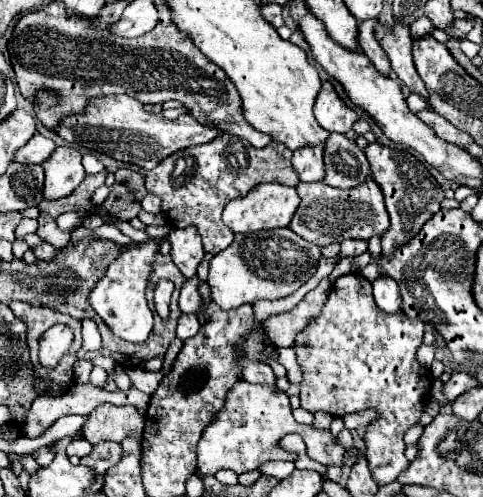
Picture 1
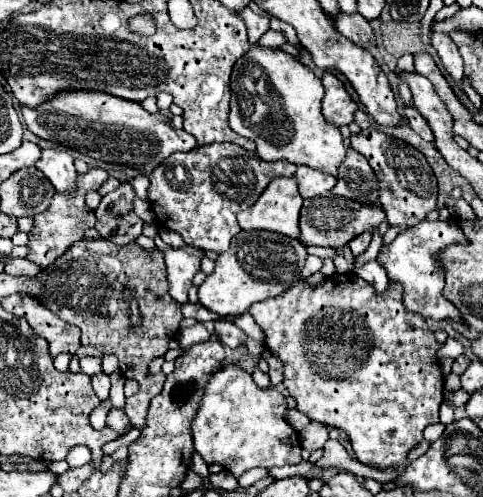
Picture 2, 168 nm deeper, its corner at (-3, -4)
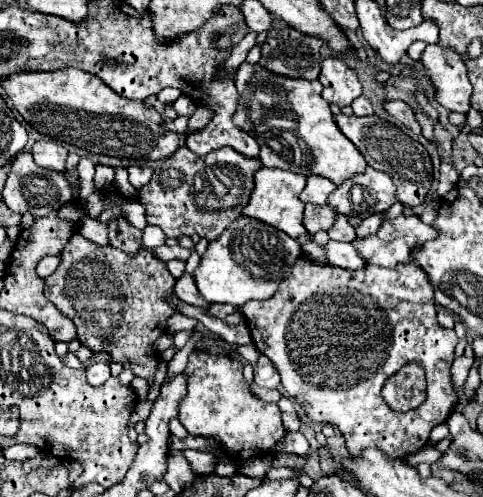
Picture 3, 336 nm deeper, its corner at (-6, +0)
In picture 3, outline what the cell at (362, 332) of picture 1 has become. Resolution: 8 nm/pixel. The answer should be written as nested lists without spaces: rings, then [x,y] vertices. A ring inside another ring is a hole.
[[[300,255],[296,259],[296,263],[292,265],[292,273],[278,285],[278,291],[274,293],[274,297],[266,299],[266,301],[248,301],[240,307],[248,327],[250,327],[250,333],[252,333],[252,341],[256,345],[256,349],[266,355],[274,367],[278,369],[280,377],[282,377],[282,387],[288,391],[290,397],[296,397],[296,401],[304,407],[306,415],[312,419],[312,421],[320,421],[320,423],[328,423],[332,427],[338,427],[340,433],[344,435],[346,439],[346,449],[350,453],[360,453],[360,449],[368,449],[368,447],[378,447],[378,449],[384,449],[384,453],[392,453],[392,457],[408,457],[416,451],[420,451],[422,447],[428,445],[428,439],[430,439],[430,431],[432,427],[444,423],[450,413],[454,411],[456,403],[458,403],[458,393],[454,389],[454,383],[452,383],[452,377],[450,377],[450,367],[452,367],[452,361],[454,361],[454,347],[458,343],[458,337],[452,329],[444,329],[438,325],[436,321],[436,301],[434,301],[434,287],[432,283],[428,281],[426,273],[416,265],[416,263],[400,263],[396,265],[394,269],[384,269],[384,267],[376,267],[376,265],[366,265],[364,269],[358,269],[358,271],[348,271],[348,269],[342,269],[342,267],[334,267],[334,265],[328,265],[328,263],[316,263],[312,259],[308,259],[306,255]],[[406,363],[420,363],[424,369],[426,369],[426,381],[428,381],[428,399],[418,407],[418,409],[412,409],[408,413],[396,413],[392,411],[384,399],[380,397],[380,389],[384,385],[384,381],[388,377],[392,377],[394,373],[402,368],[402,365]]]

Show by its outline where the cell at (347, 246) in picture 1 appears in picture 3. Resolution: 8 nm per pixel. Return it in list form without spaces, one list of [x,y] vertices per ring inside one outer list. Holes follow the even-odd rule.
[[[374,213],[372,217],[362,219],[362,223],[360,223],[358,229],[356,229],[356,235],[358,235],[358,237],[368,237],[368,235],[376,233],[376,231],[380,229],[380,225],[384,223],[384,219],[386,219],[384,213]]]

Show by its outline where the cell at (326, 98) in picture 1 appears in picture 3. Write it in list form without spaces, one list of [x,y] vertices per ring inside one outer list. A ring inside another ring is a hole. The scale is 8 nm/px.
[[[328,57],[322,61],[318,81],[324,85],[322,97],[328,103],[336,103],[338,107],[350,105],[356,97],[362,95],[362,85],[356,77],[356,71],[338,57]]]

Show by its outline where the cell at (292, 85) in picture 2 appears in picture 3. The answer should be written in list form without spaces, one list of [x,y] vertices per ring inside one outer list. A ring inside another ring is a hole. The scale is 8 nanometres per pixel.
[[[244,61],[236,71],[234,85],[240,93],[234,121],[260,145],[260,161],[264,167],[288,169],[302,175],[320,175],[330,179],[334,185],[342,185],[346,179],[366,171],[368,163],[364,155],[334,123],[328,101],[322,99],[320,81],[310,83],[306,79],[276,77],[266,73],[266,69],[260,69],[260,65]]]

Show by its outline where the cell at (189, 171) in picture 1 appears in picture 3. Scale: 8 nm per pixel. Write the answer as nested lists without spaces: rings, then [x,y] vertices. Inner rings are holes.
[[[180,147],[174,157],[162,159],[154,165],[154,173],[148,185],[140,189],[140,203],[146,209],[148,225],[160,227],[166,237],[180,237],[198,233],[200,237],[214,241],[220,233],[242,215],[244,205],[252,193],[252,177],[262,167],[258,159],[240,157],[232,149],[218,149],[206,157],[198,157],[188,147]],[[196,177],[202,177],[202,187],[194,185]]]

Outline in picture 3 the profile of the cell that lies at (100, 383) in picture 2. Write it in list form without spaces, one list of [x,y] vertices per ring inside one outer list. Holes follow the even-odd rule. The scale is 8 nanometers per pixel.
[[[94,363],[92,367],[86,369],[86,377],[90,385],[104,385],[106,379],[110,377],[110,365],[106,363]]]

